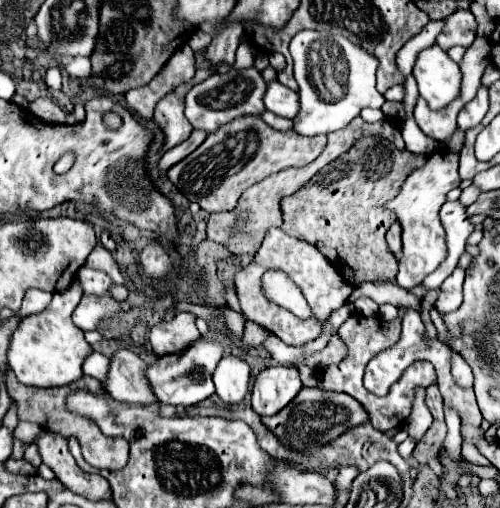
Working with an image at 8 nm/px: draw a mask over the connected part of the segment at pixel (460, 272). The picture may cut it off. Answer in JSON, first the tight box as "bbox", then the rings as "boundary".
{"bbox":[434,267,464,313],"boundary":[[[456,267],[454,273],[442,283],[440,295],[434,303],[434,307],[442,313],[454,311],[462,303],[462,283],[464,283],[464,269]]]}

